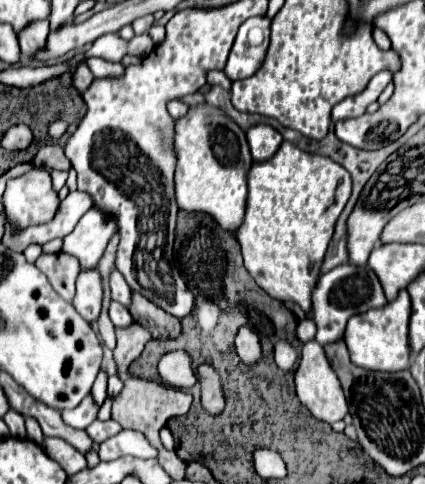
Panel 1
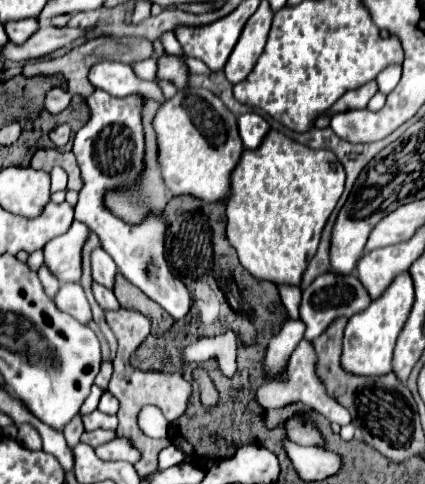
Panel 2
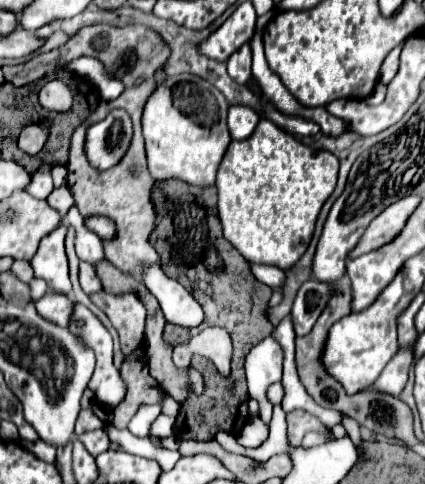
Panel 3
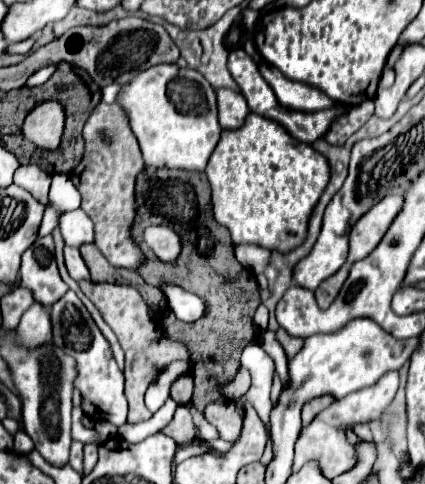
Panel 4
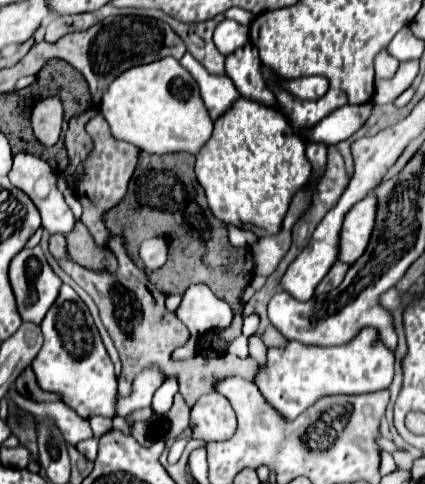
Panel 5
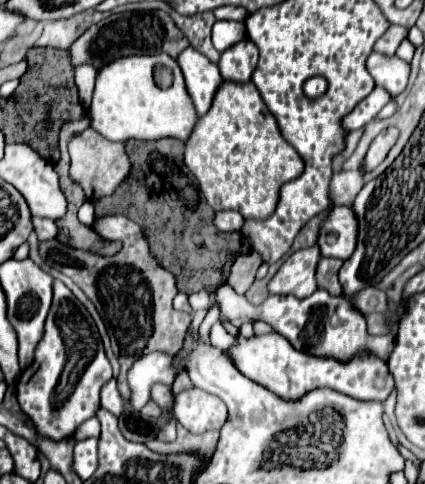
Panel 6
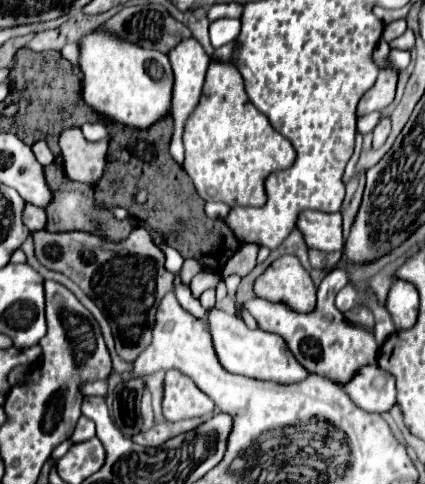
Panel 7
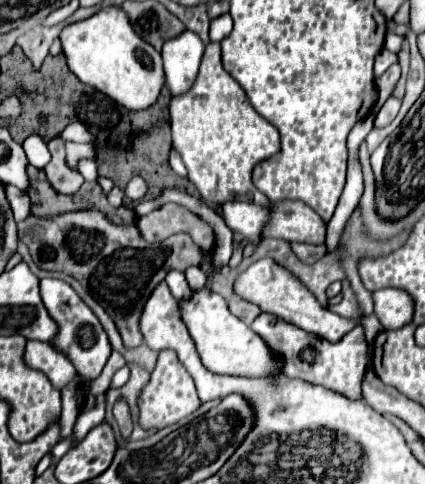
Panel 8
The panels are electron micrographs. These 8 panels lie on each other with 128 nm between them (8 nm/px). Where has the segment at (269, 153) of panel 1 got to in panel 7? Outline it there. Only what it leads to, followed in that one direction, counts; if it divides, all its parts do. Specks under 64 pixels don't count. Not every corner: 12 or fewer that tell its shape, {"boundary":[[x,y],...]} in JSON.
{"boundary":[[194,40],[168,54],[174,70],[172,158],[182,164],[182,132],[200,102],[210,56]]}

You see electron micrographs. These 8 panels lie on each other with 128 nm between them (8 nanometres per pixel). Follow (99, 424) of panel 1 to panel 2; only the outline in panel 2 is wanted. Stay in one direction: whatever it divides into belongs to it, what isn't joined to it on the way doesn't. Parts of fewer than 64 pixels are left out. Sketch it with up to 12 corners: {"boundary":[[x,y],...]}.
{"boundary":[[114,430],[84,432],[82,442],[98,448],[116,436]]}

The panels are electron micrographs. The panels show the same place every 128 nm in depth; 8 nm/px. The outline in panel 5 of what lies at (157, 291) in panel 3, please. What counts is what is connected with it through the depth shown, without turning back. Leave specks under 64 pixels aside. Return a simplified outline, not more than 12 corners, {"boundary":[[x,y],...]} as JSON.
{"boundary":[[190,286],[176,316],[194,336],[232,322],[208,286]]}

